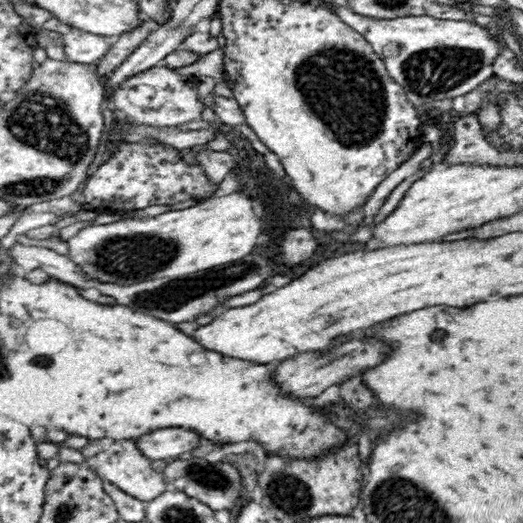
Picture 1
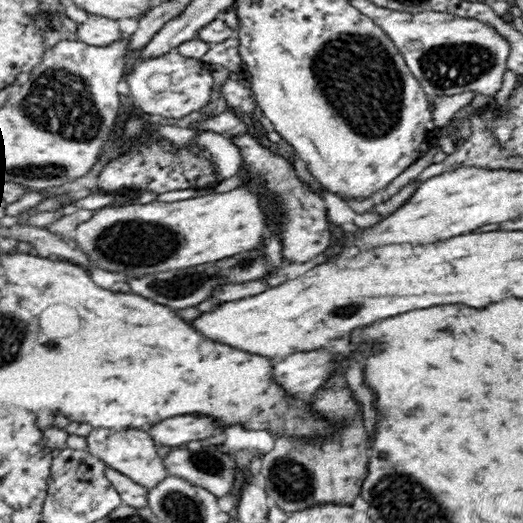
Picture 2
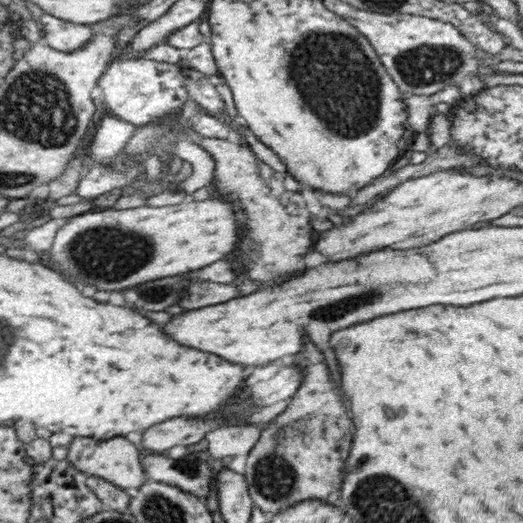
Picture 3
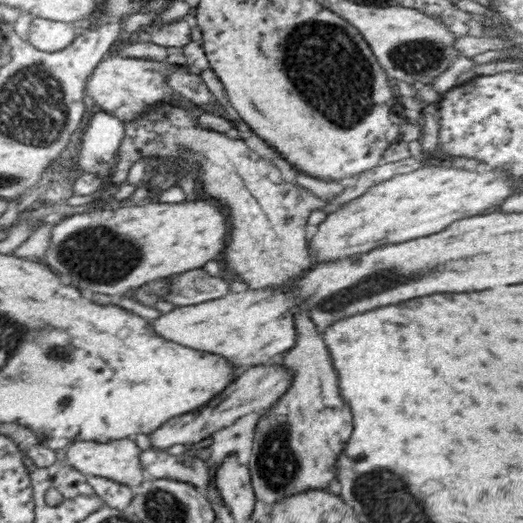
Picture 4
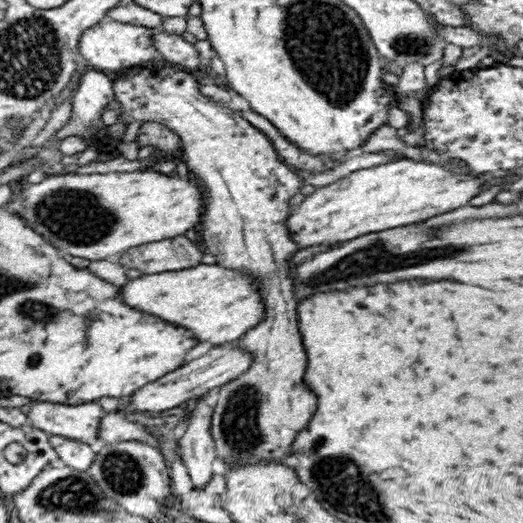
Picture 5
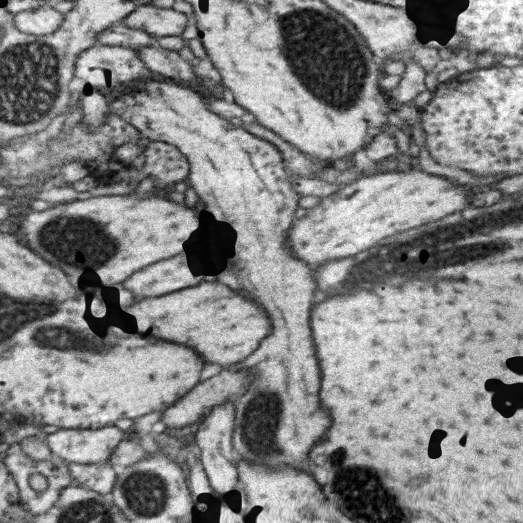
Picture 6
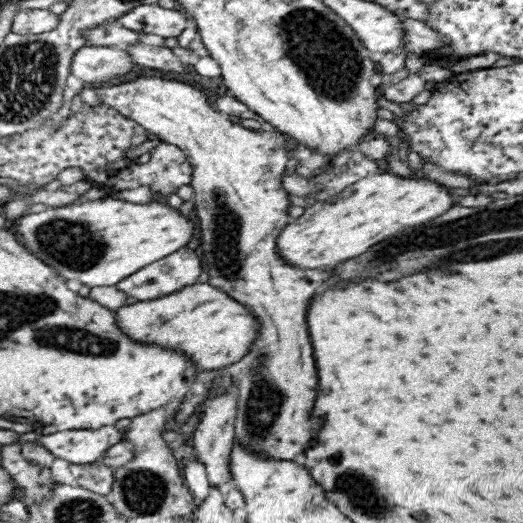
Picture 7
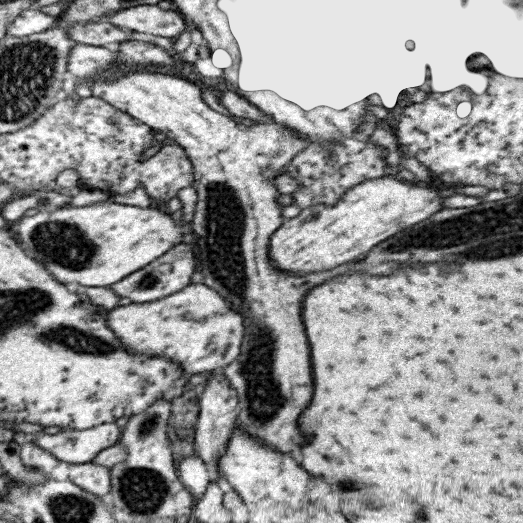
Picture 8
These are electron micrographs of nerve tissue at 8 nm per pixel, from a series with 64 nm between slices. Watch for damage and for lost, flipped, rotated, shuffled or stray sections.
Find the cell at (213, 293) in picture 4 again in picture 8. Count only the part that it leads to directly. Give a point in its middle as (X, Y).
(172, 272)

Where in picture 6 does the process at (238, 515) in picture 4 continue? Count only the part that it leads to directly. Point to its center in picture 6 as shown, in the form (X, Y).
(213, 439)

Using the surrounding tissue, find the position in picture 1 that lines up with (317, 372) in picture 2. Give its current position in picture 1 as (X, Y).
(308, 380)

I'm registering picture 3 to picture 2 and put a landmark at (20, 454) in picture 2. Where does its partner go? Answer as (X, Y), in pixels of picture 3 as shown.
(5, 463)

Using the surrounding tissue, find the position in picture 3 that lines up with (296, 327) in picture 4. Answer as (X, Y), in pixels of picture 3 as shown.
(296, 333)

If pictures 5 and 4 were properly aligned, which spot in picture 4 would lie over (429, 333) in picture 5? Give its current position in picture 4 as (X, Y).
(454, 342)

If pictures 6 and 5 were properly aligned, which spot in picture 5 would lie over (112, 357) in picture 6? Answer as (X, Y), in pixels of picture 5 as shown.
(96, 334)

